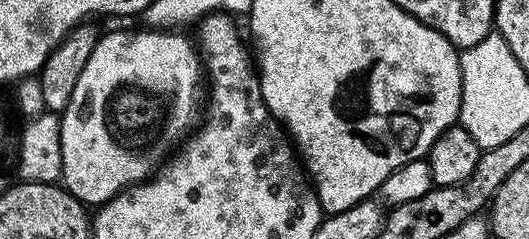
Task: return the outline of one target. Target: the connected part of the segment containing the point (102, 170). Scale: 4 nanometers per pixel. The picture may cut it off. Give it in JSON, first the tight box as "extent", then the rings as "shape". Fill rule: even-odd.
{"extent":[61,30,205,206],"shape":[[[179,30],[142,31],[100,35],[93,54],[89,54],[89,62],[85,62],[85,70],[81,70],[81,78],[77,78],[73,98],[61,113],[61,184],[85,206],[106,204],[131,185],[151,179],[172,155],[171,147],[178,145],[196,123],[199,79],[204,79],[205,68],[192,37],[190,40],[182,36]]]}

